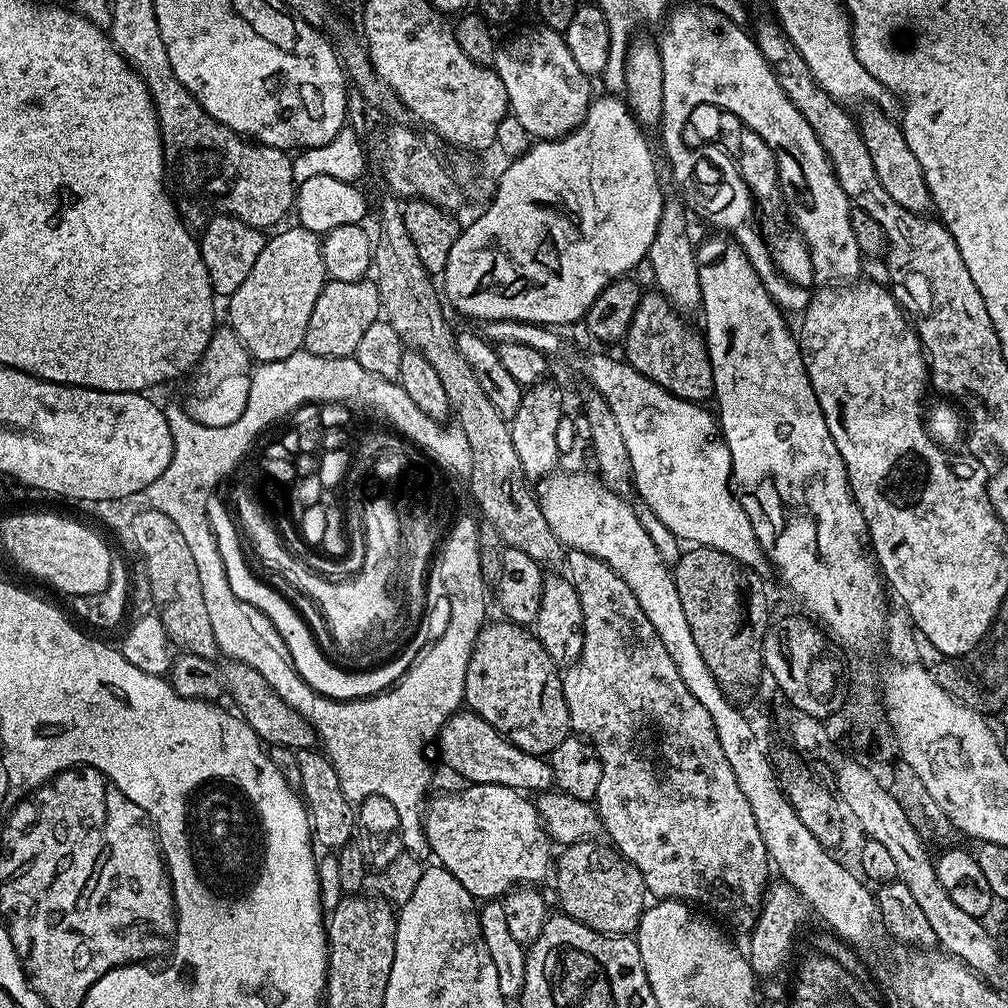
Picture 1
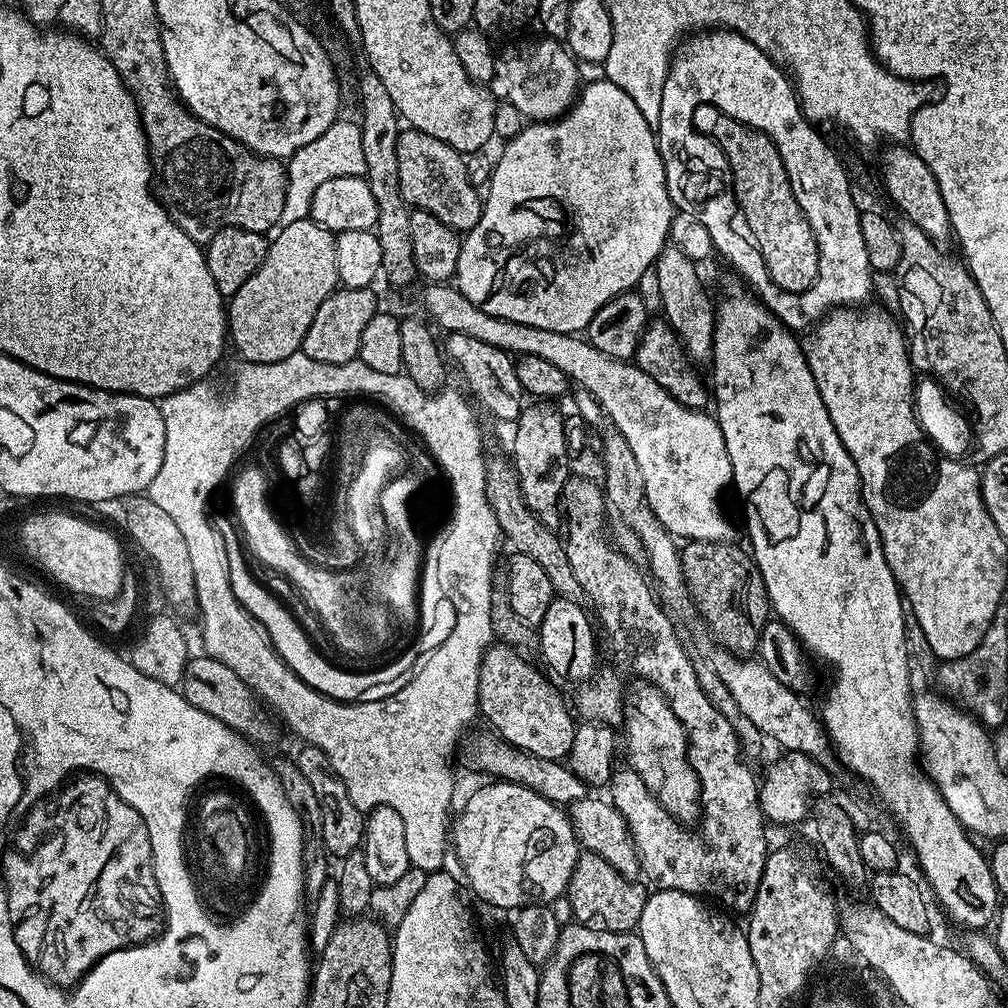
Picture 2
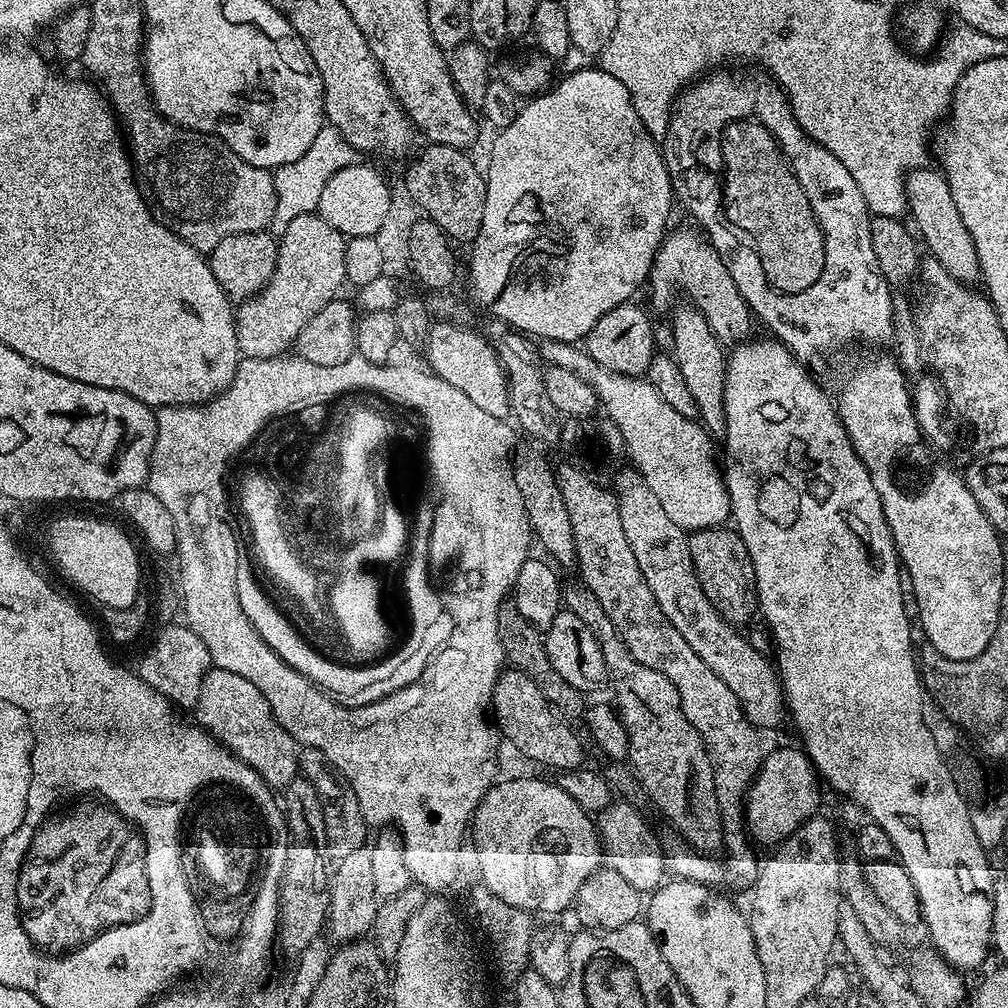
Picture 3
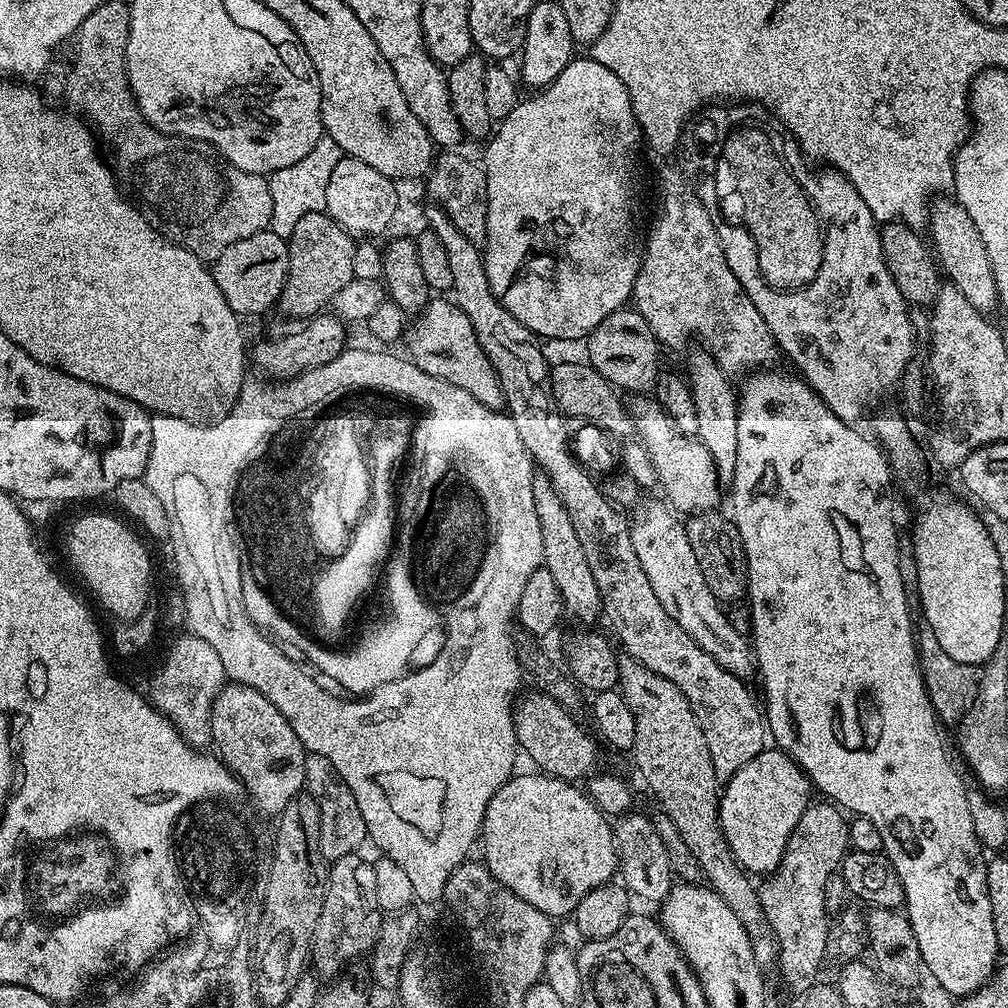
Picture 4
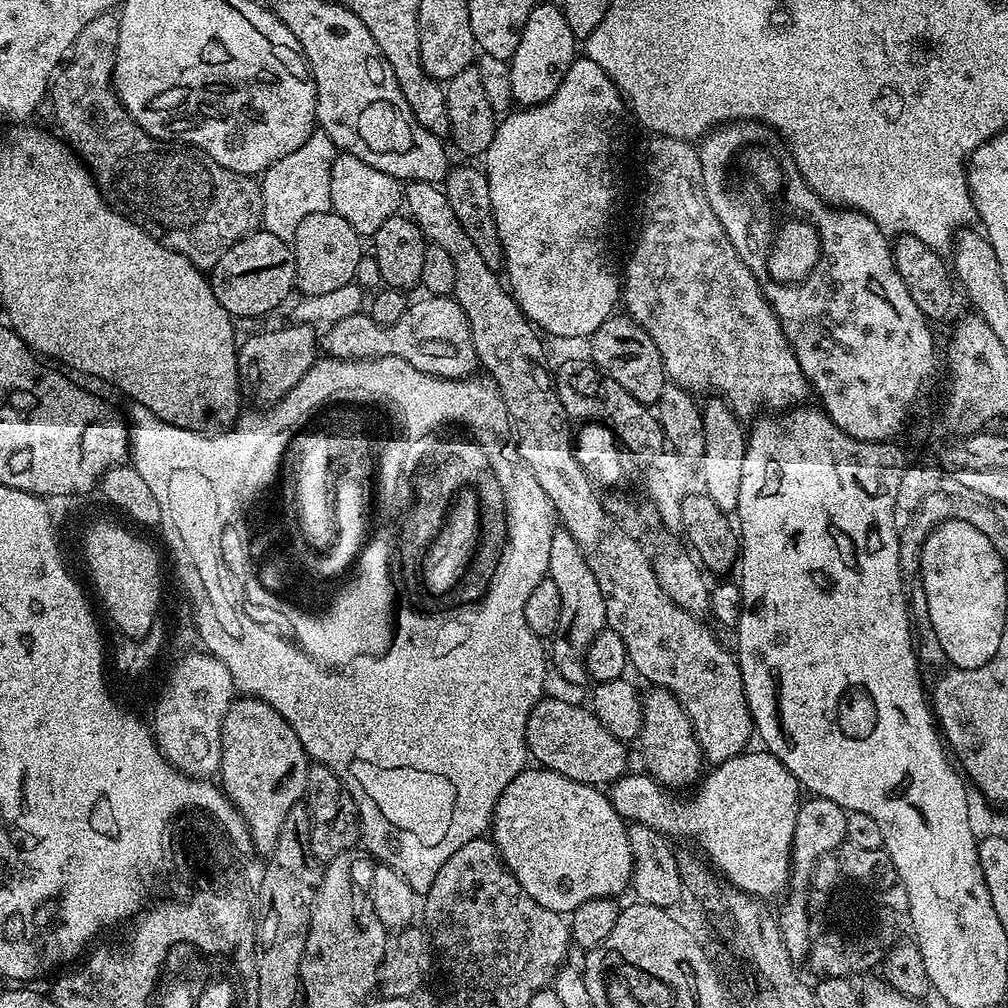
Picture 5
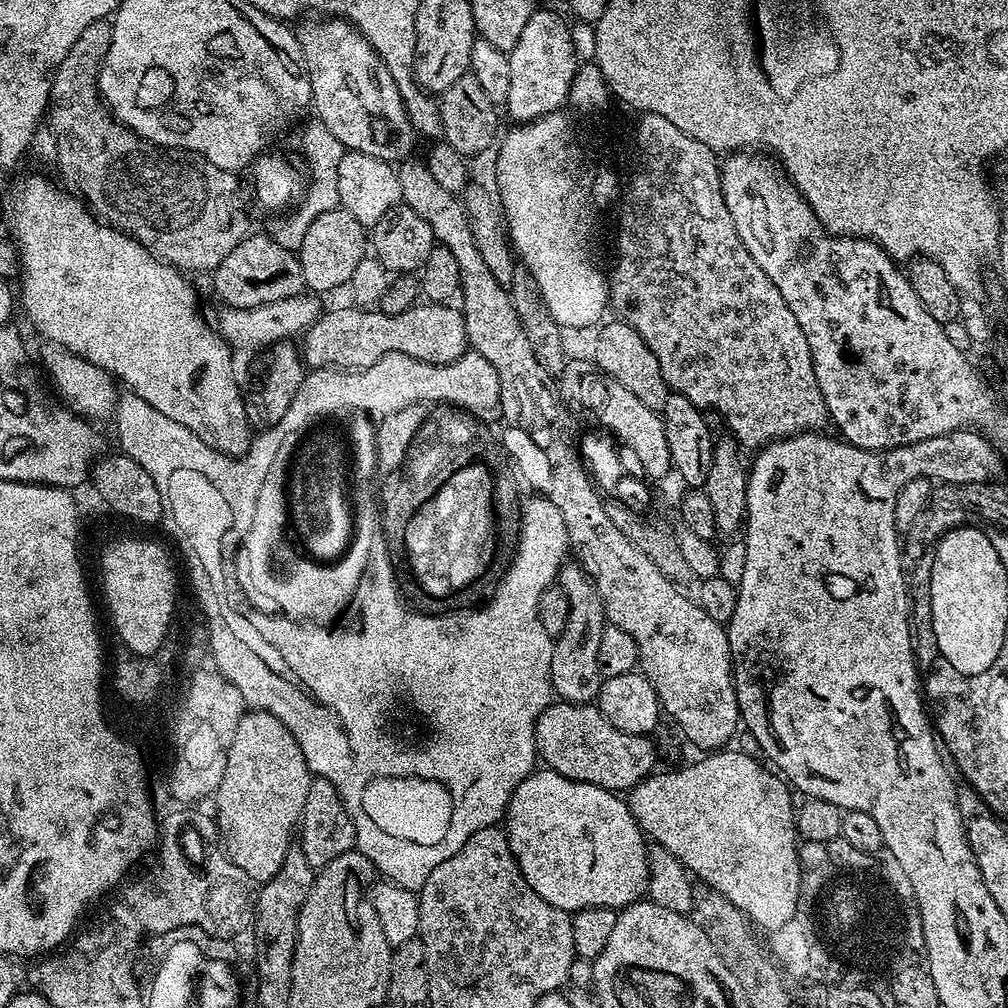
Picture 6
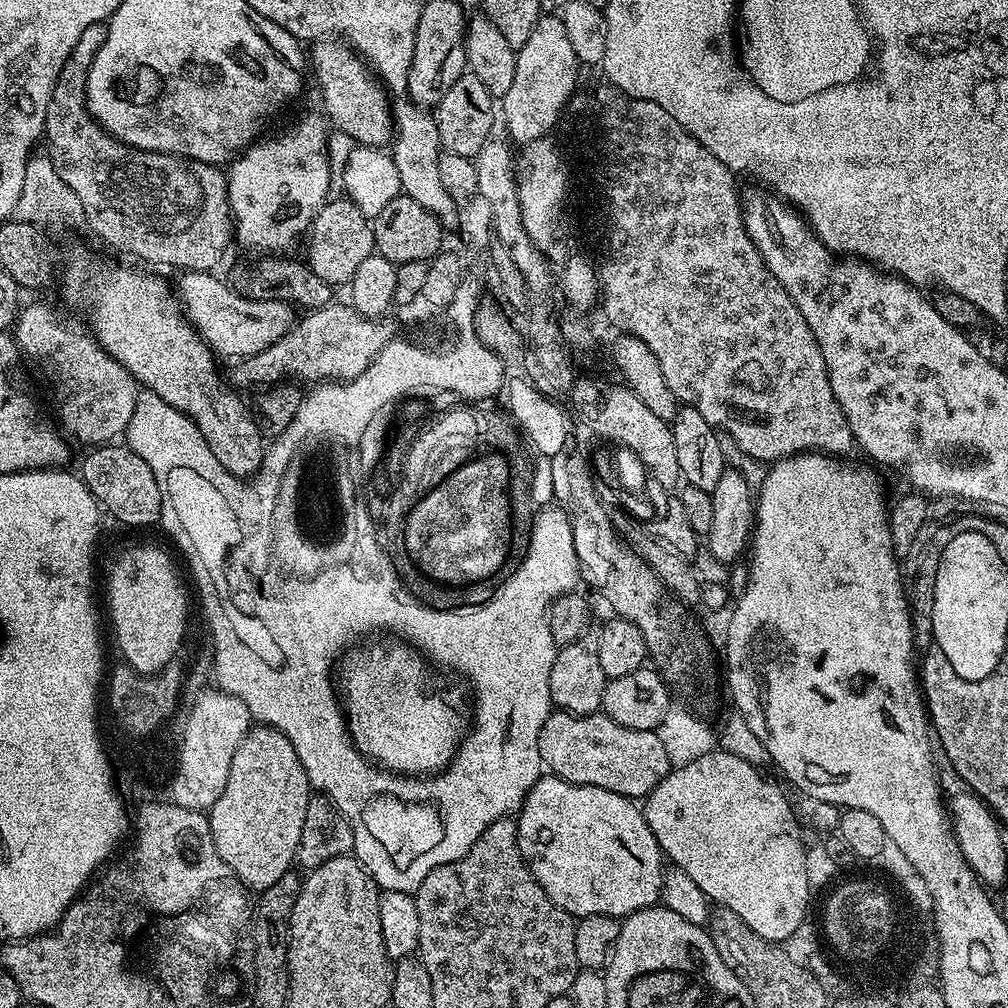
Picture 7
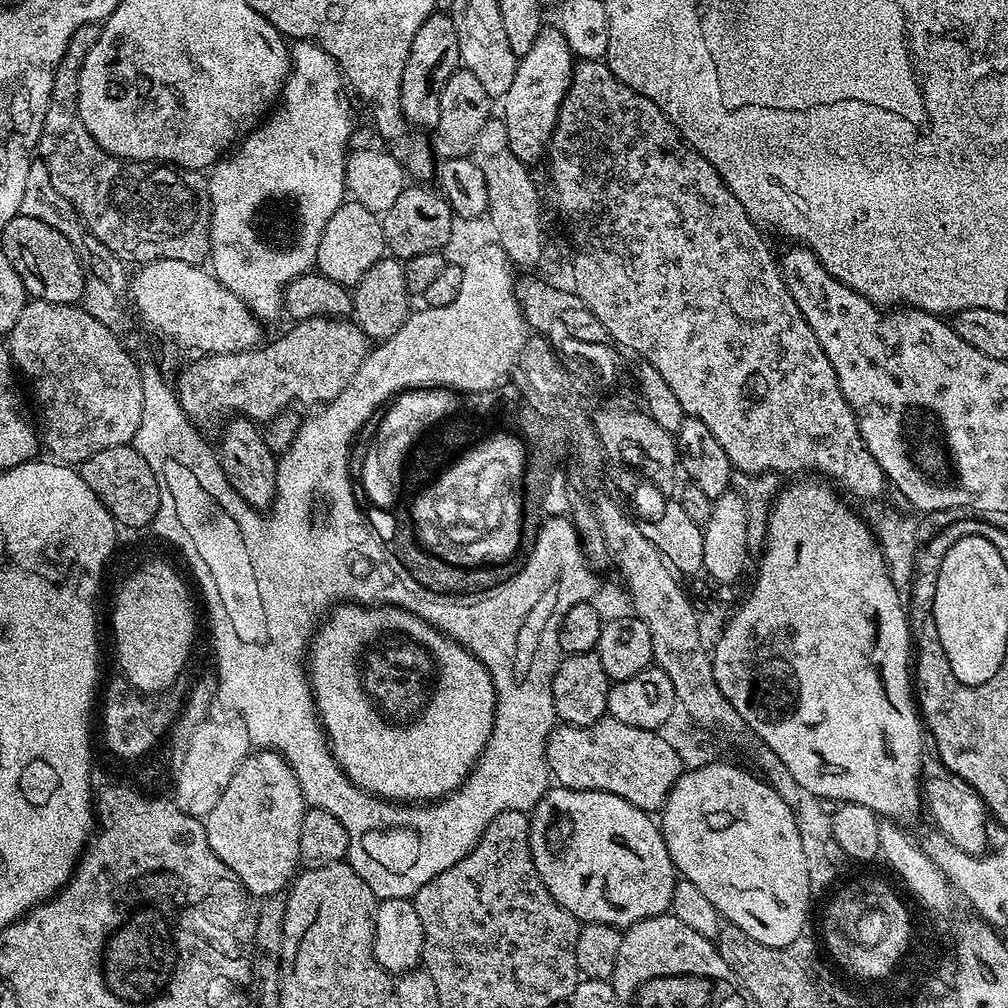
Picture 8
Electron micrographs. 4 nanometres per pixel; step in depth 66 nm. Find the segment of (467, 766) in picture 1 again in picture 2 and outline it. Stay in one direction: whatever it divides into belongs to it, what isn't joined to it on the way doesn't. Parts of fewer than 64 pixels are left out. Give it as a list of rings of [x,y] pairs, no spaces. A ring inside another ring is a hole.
[[[495,734],[487,735],[476,736],[472,741],[469,739],[463,745],[462,756],[464,752],[469,766],[474,771],[485,772],[488,778],[495,778],[500,782],[526,786],[530,790],[542,794],[547,800],[553,800],[561,806],[570,806],[574,801],[589,795],[589,785],[584,784],[582,778],[578,778],[578,774],[574,774],[567,763],[550,758],[538,758],[534,754],[524,752],[521,748],[508,744]]]

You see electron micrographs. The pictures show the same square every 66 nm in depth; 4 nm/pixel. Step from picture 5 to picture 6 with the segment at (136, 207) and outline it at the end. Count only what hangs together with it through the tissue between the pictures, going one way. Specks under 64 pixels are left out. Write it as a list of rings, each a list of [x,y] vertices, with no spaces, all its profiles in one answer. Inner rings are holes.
[[[107,19],[90,22],[90,26],[86,26],[86,30],[82,30],[82,34],[78,34],[78,42],[74,42],[74,46],[70,46],[70,54],[66,54],[66,58],[62,58],[62,66],[58,66],[58,70],[54,74],[50,98],[48,99],[46,124],[57,139],[57,150],[54,153],[56,164],[60,167],[61,174],[77,188],[73,189],[79,193],[84,203],[104,223],[111,224],[113,228],[119,228],[126,235],[134,237],[143,248],[148,248],[160,260],[165,260],[167,264],[173,264],[185,273],[205,272],[205,274],[211,274],[216,271],[216,268],[222,262],[222,258],[226,258],[226,254],[230,254],[230,250],[234,250],[234,246],[238,246],[238,242],[242,242],[250,232],[250,228],[248,228],[248,208],[244,205],[243,194],[240,193],[241,177],[235,172],[222,170],[222,166],[214,166],[214,162],[210,162],[204,156],[199,156],[197,152],[191,152],[185,148],[162,148],[159,144],[151,144],[149,140],[144,140],[137,132],[127,128],[122,121],[113,116],[112,111],[104,103],[104,99],[100,97],[100,67],[106,58],[106,50],[110,50],[111,41],[112,26]]]

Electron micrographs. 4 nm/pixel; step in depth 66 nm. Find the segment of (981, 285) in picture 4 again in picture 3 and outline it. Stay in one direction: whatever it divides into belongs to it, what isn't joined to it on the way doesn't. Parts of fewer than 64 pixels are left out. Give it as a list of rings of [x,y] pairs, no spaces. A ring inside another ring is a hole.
[[[928,166],[916,168],[904,179],[904,193],[908,199],[906,210],[910,216],[912,214],[911,223],[923,247],[932,251],[929,252],[931,259],[938,261],[950,278],[969,286],[979,285],[982,277],[978,250],[974,250],[974,238],[970,238],[970,230],[966,230],[966,222],[962,222],[962,214],[958,214],[954,194],[950,194],[950,186],[943,171],[934,172],[930,169]]]

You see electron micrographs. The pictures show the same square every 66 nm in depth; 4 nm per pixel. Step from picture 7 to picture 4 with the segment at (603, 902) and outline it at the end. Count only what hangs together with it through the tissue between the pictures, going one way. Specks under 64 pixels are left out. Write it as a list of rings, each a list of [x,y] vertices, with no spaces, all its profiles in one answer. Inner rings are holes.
[[[535,774],[536,776],[513,775],[490,798],[490,806],[486,806],[482,844],[484,840],[483,863],[488,865],[490,874],[502,886],[506,886],[522,902],[530,902],[530,906],[538,906],[547,916],[571,917],[576,911],[578,902],[590,894],[590,890],[602,887],[613,879],[618,872],[616,855],[616,833],[609,817],[594,806],[587,791],[575,783],[559,780],[556,776]]]

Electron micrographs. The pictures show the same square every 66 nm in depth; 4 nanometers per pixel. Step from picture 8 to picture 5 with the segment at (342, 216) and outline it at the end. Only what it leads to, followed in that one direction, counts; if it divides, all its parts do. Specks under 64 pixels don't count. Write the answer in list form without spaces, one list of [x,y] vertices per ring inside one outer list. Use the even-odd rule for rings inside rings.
[[[337,212],[310,214],[298,225],[294,239],[296,288],[304,296],[327,294],[353,283],[362,255],[362,237]]]

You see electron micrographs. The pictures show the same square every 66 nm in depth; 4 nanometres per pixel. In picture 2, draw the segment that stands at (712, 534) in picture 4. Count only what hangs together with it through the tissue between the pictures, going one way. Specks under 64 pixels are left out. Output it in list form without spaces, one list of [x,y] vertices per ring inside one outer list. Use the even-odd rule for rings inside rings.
[[[690,540],[683,545],[680,561],[688,594],[705,629],[729,652],[748,658],[760,647],[760,635],[770,619],[770,605],[756,561],[738,545],[726,540]]]

